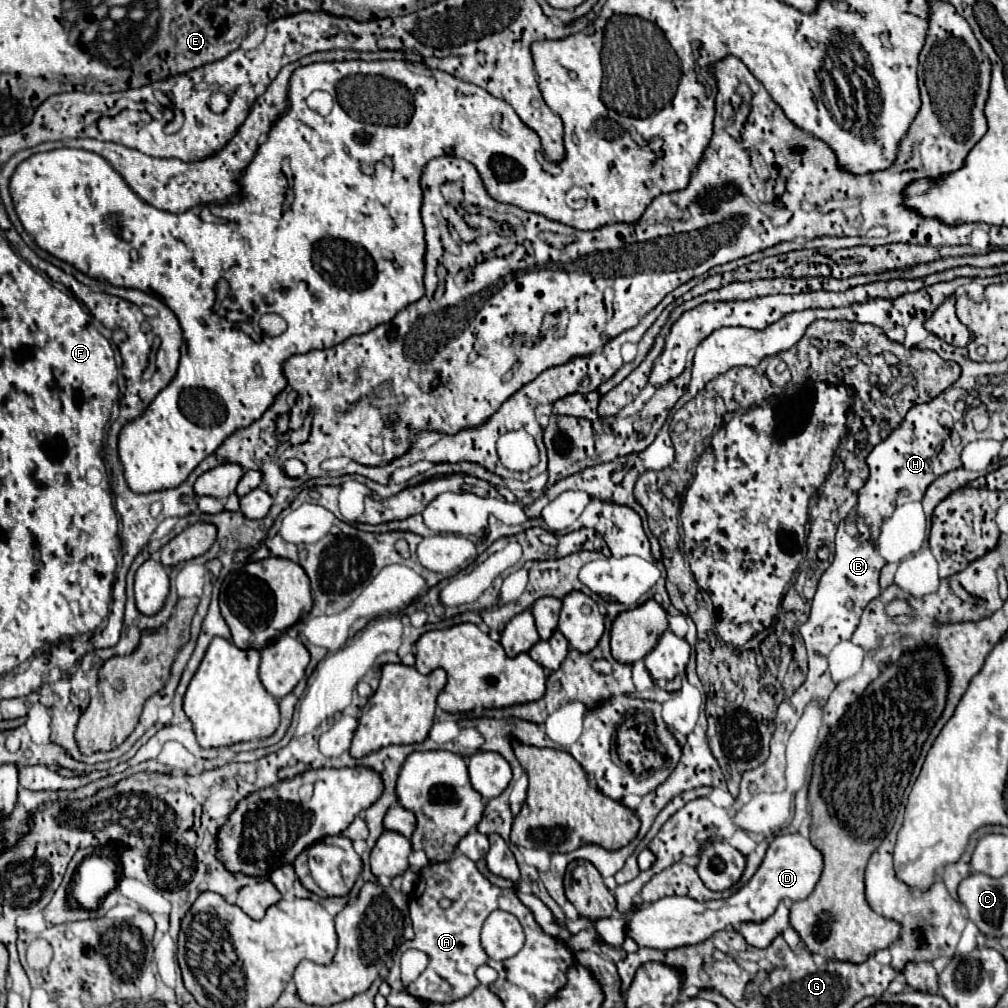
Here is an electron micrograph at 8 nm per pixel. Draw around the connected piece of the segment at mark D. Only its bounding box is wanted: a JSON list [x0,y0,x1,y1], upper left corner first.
[625,833,823,949]

